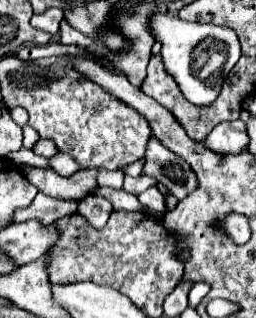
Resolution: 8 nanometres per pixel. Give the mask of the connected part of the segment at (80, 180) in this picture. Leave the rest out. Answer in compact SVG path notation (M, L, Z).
M23 166L23 174L25 178L29 178L29 182L33 182L33 186L37 186L39 192L61 200L79 202L98 187L95 180L97 170L79 170L73 176L63 178L49 168Z

